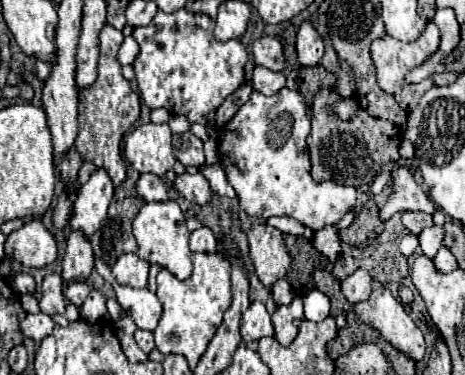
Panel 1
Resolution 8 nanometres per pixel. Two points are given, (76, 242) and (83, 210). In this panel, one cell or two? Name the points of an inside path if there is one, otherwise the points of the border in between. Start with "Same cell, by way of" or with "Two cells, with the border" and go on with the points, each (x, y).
Two cells, with the border (67, 240), (72, 233), (75, 233), (76, 231), (81, 231), (84, 234), (84, 237), (90, 241)

